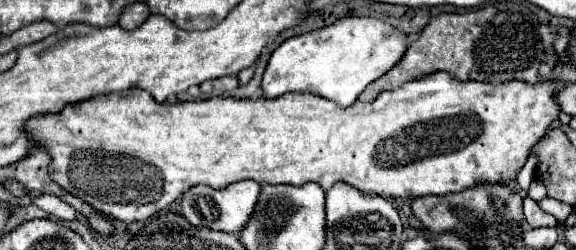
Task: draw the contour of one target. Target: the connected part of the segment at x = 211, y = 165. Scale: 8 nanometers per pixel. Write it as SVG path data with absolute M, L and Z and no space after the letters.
M436 71L436 73L432 73L432 75L426 75L426 77L420 77L420 79L412 79L412 81L404 83L404 85L400 85L398 89L382 91L374 101L356 101L356 103L350 105L350 107L340 107L340 105L336 105L334 101L328 101L328 99L324 99L324 97L316 97L316 95L312 95L312 93L286 93L286 95L276 97L276 99L256 99L256 101L252 101L252 99L234 99L234 97L210 97L210 99L206 99L206 101L158 103L148 91L142 91L142 89L128 89L128 91L124 91L124 93L94 97L92 101L82 101L82 103L76 103L76 105L66 105L60 113L54 113L54 115L52 115L52 113L46 113L46 115L40 115L40 117L32 117L32 121L28 121L28 125L24 125L24 131L28 133L28 139L30 139L38 149L44 149L44 151L52 157L52 163L48 165L48 173L50 173L50 177L52 177L60 187L64 187L68 193L72 193L74 197L78 197L78 199L82 199L84 203L92 205L98 213L108 215L108 217L112 217L112 219L118 219L118 221L148 221L152 215L156 215L158 211L164 211L164 209L170 207L176 199L180 199L180 197L184 195L184 189L188 189L188 187L192 187L192 185L208 185L208 187L212 187L212 189L224 189L226 185L236 183L236 181L242 181L242 179L254 179L254 181L258 181L258 183L270 183L270 185L280 185L280 183L286 183L286 185L304 185L304 183L308 183L308 181L314 181L314 183L318 183L324 191L328 191L336 181L344 181L344 183L348 183L348 185L360 189L362 193L376 193L376 195L380 195L380 197L394 197L394 199L398 199L398 197L400 197L400 199L408 199L408 197L412 199L412 197L422 197L422 195L460 193L460 191L470 189L470 187L476 187L476 185L508 185L510 181L516 181L516 175L520 173L520 169L524 167L524 163L526 163L526 159L528 159L528 155L530 155L530 149L544 137L544 133L550 129L552 121L556 121L558 115L560 115L560 105L558 105L558 99L556 99L554 89L556 89L556 83L554 83L554 81L538 81L536 85L528 85L526 81L506 81L504 85L492 85L492 83L478 83L478 81L460 81L460 79L452 77L452 75L448 75L446 71Z

